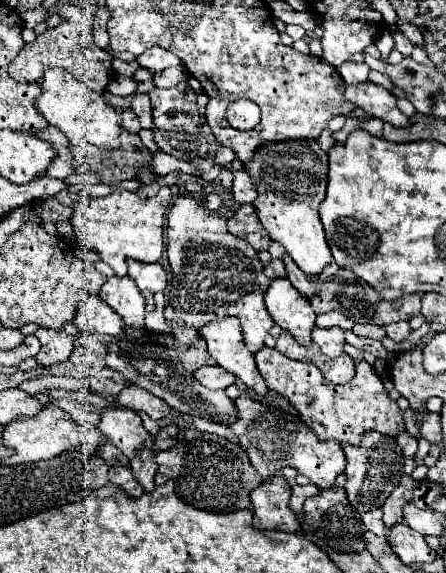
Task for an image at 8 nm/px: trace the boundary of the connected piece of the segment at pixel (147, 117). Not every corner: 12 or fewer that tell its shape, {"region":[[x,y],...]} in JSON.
{"region":[[135,94],[131,110],[141,128],[153,128],[153,110],[147,94]]}

